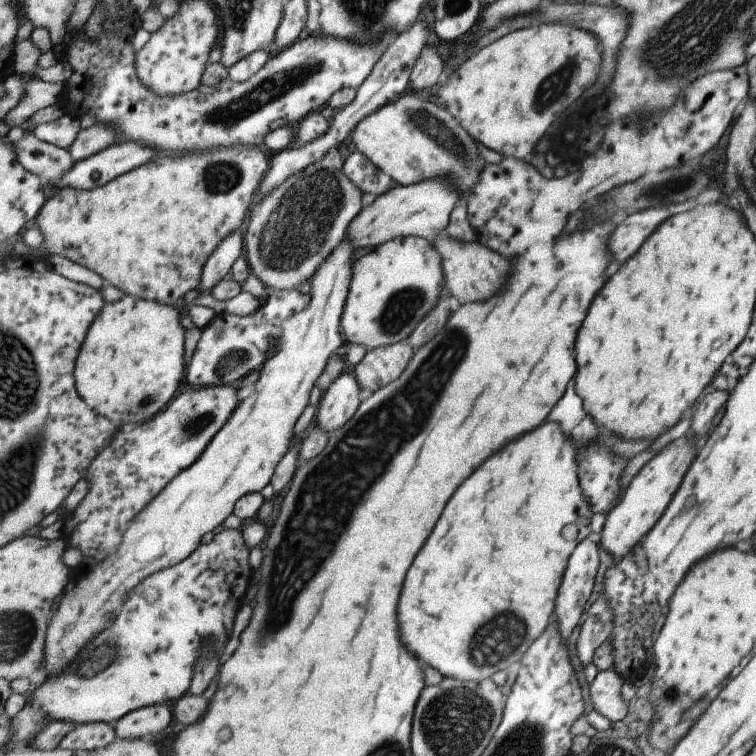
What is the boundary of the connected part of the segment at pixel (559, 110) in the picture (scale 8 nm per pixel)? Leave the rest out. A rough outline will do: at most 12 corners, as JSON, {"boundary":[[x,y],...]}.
{"boundary":[[593,34],[483,44],[434,96],[480,144],[528,160],[599,80]]}

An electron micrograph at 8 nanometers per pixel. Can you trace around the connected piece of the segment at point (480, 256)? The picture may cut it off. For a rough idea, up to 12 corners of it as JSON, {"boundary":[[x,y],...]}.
{"boundary":[[447,232],[446,292],[461,302],[493,298],[507,286],[511,260]]}

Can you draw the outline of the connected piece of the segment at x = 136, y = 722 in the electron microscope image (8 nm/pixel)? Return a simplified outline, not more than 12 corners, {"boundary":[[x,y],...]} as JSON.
{"boundary":[[149,706],[125,715],[119,738],[157,736],[173,722],[173,710]]}

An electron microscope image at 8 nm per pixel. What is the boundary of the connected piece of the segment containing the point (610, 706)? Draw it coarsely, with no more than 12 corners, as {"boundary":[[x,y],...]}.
{"boundary":[[614,667],[590,683],[595,712],[618,725],[629,714],[626,680]]}

